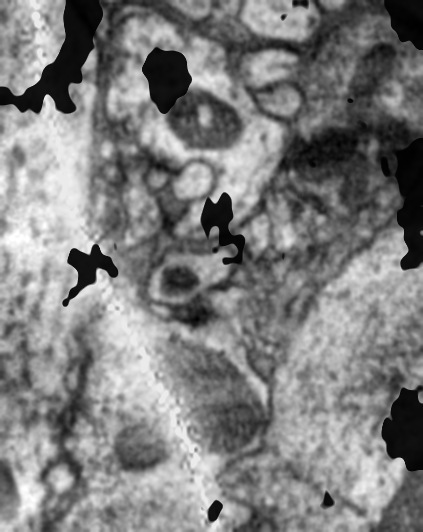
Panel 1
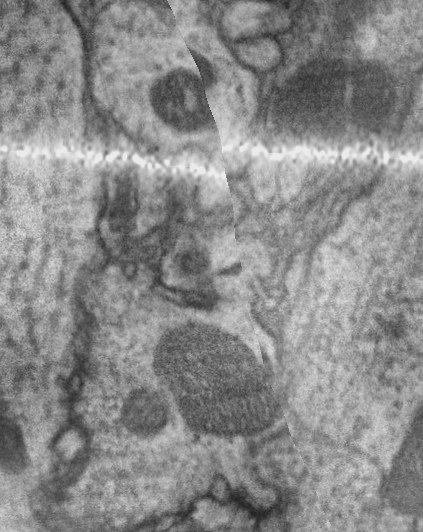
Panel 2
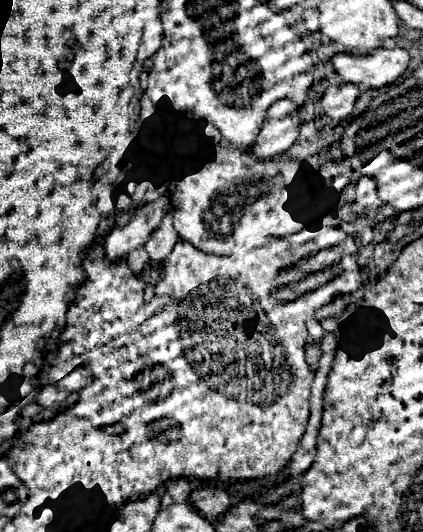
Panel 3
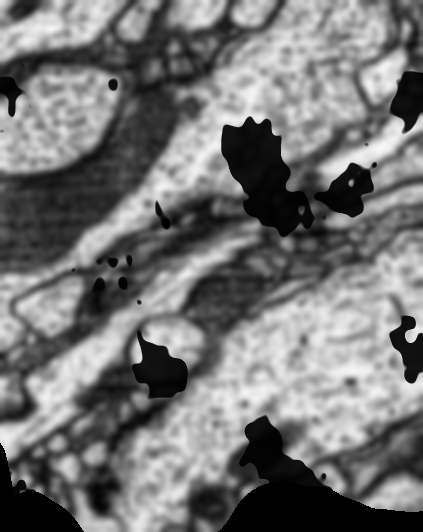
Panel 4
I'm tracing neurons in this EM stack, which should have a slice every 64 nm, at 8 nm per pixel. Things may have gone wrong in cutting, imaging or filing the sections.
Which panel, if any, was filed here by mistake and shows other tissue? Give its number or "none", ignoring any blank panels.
4

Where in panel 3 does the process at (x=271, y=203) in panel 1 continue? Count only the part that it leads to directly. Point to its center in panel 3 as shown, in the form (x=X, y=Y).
(x=401, y=185)

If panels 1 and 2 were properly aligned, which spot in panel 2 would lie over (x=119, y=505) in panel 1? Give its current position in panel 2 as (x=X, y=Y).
(x=132, y=467)

